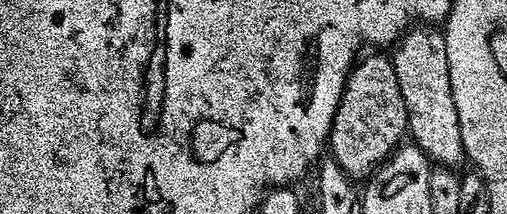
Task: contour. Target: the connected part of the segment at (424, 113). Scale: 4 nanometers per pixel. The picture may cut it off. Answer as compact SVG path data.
M428 25L413 26L401 34L393 51L391 61L404 99L407 130L409 136L412 135L413 144L419 146L431 162L457 168L466 158L462 147L458 111L450 88L443 32Z

